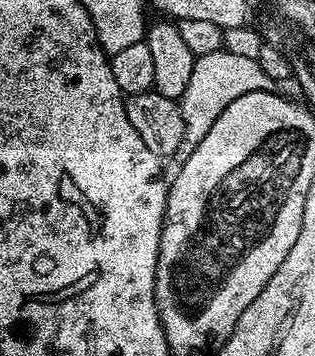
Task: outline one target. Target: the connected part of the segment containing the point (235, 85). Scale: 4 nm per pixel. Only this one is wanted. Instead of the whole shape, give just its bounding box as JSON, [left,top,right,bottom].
[178,50,272,157]

